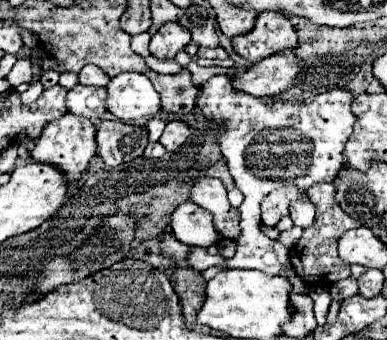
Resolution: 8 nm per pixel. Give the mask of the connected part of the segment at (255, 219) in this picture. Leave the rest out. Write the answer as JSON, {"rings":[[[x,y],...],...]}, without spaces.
{"rings":[[[214,75],[198,95],[198,109],[216,125],[218,145],[228,163],[236,187],[244,193],[240,211],[240,235],[234,239],[236,255],[218,267],[202,272],[208,282],[222,269],[258,269],[266,275],[280,275],[290,265],[290,253],[278,241],[260,231],[260,201],[278,187],[310,189],[316,183],[332,183],[344,163],[344,145],[354,131],[358,117],[350,111],[352,93],[346,87],[308,97],[308,101],[274,101],[262,103],[260,99],[232,87],[228,75]]]}

